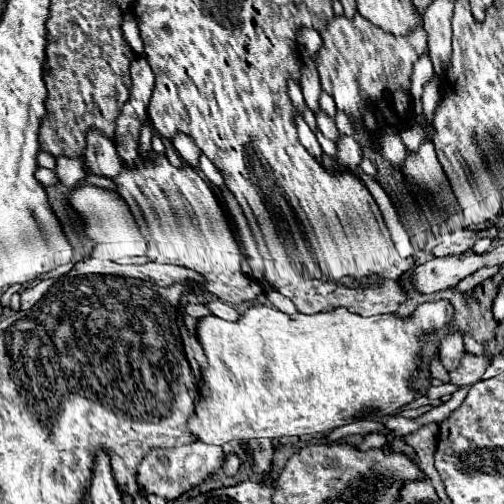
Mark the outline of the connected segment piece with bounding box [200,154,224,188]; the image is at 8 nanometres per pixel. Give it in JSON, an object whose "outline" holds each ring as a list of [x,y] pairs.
{"outline":[[[204,154],[200,156],[200,170],[204,172],[204,176],[206,176],[212,184],[216,184],[216,186],[220,186],[220,188],[224,186],[224,180],[222,180],[220,170],[218,170],[218,168],[216,168],[216,166],[214,166],[214,164],[204,156]]]}

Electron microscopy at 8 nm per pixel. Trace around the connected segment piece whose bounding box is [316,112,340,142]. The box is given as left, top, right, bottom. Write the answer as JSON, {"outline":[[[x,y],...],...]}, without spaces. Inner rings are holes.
{"outline":[[[316,112],[316,122],[318,122],[318,130],[320,130],[326,138],[330,138],[330,140],[334,140],[334,142],[340,140],[340,134],[338,134],[336,124],[334,124],[332,118],[328,118],[324,112]]]}

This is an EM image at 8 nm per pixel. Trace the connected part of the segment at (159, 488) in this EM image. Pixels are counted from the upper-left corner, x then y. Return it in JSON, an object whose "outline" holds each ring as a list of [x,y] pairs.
{"outline":[[[192,442],[192,444],[176,446],[176,448],[154,448],[142,458],[138,466],[138,476],[136,476],[138,492],[144,498],[150,494],[160,494],[160,498],[172,502],[180,494],[200,484],[204,478],[218,474],[222,460],[224,460],[224,454],[220,446],[208,446],[202,442]]]}

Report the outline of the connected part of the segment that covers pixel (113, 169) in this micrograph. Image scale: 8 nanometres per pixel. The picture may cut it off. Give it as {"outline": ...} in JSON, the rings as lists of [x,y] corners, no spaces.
{"outline":[[[98,130],[88,132],[84,150],[84,170],[92,176],[104,176],[108,180],[116,178],[122,170],[122,160],[114,148],[114,142],[104,138]]]}

